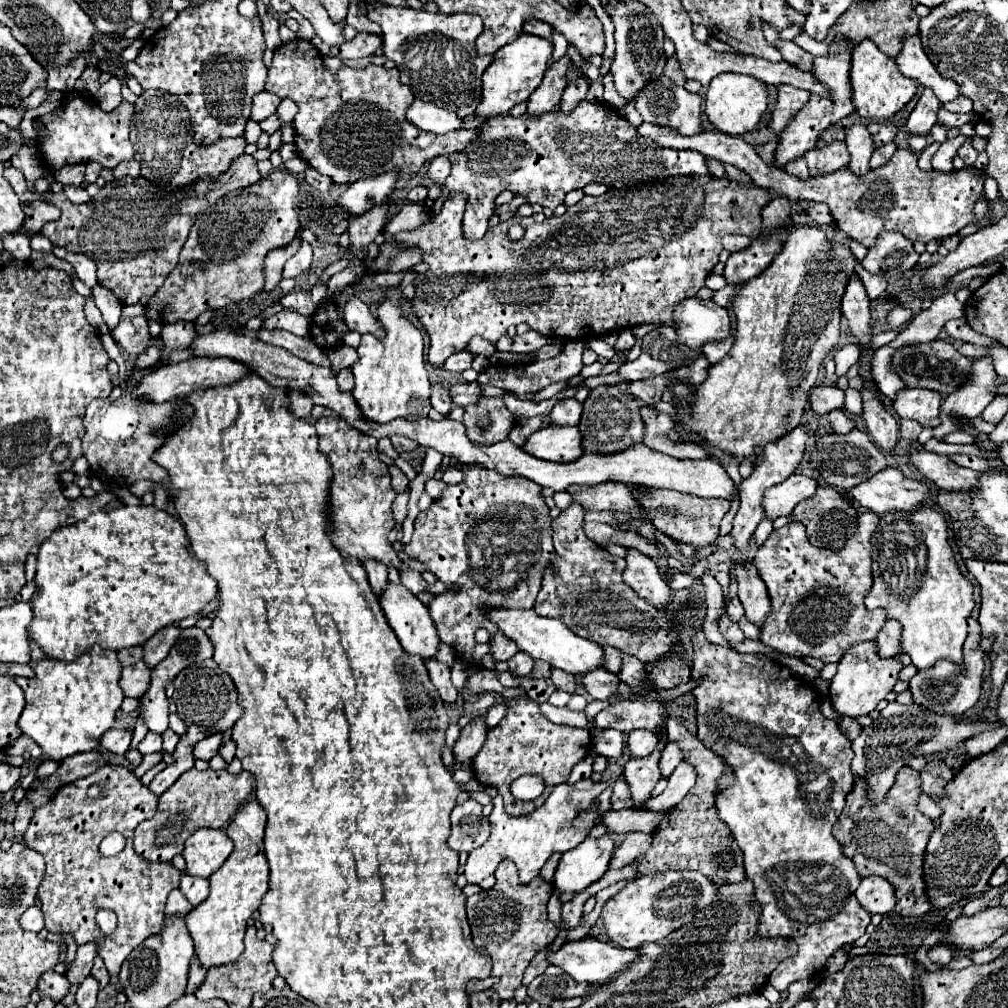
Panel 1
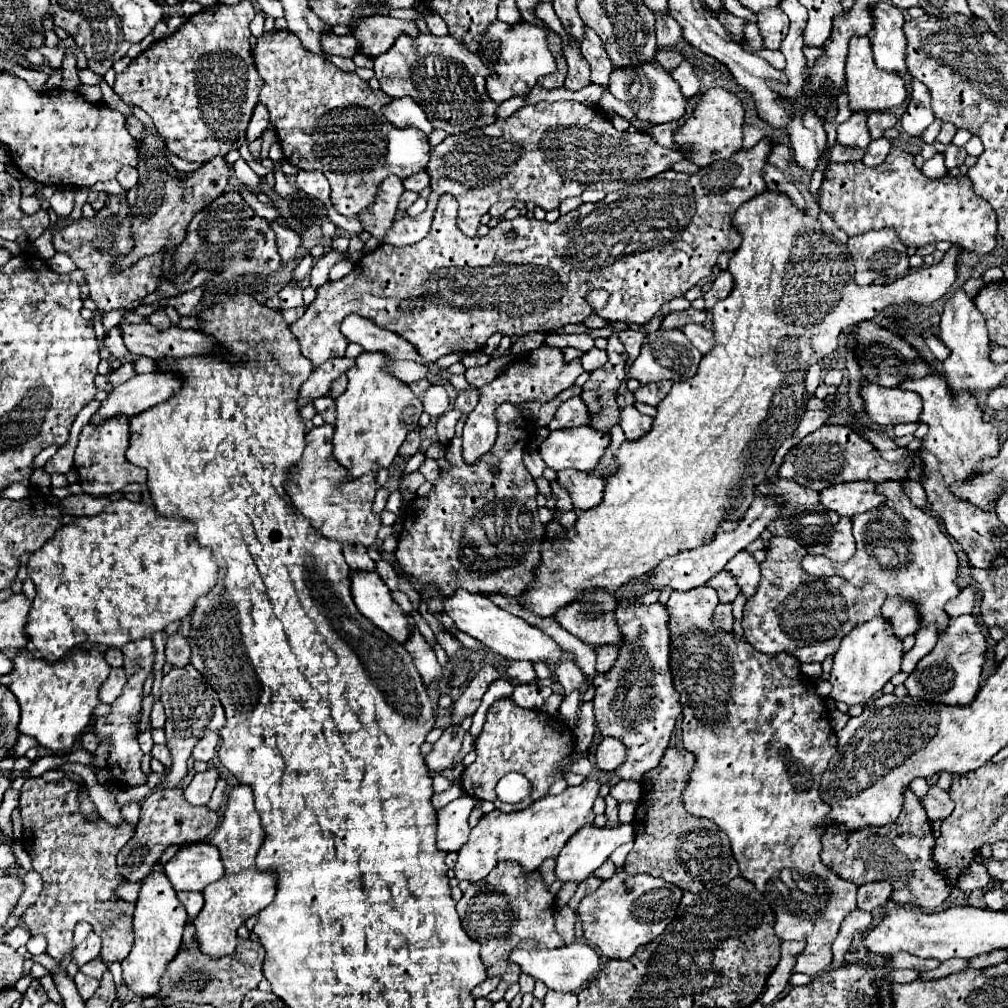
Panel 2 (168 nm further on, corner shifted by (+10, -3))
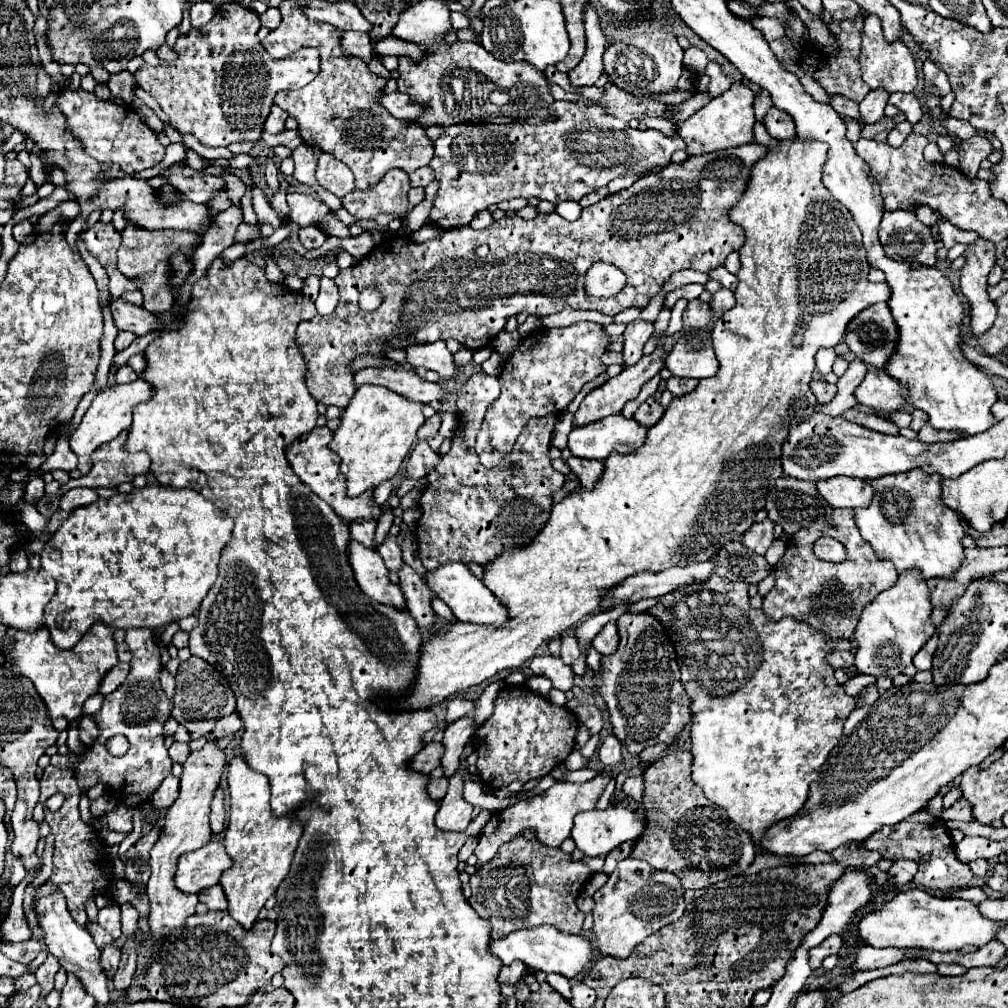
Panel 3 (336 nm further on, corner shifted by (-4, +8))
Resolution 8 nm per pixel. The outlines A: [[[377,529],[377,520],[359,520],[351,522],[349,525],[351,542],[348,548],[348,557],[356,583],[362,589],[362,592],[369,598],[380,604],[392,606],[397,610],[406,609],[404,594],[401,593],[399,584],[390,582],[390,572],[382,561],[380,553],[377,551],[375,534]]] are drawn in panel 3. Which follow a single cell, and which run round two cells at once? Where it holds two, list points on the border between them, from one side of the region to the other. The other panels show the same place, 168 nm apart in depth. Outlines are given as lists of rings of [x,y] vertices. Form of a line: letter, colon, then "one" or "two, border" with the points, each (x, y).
A: two, border (351, 541), (355, 540), (367, 547), (376, 549)

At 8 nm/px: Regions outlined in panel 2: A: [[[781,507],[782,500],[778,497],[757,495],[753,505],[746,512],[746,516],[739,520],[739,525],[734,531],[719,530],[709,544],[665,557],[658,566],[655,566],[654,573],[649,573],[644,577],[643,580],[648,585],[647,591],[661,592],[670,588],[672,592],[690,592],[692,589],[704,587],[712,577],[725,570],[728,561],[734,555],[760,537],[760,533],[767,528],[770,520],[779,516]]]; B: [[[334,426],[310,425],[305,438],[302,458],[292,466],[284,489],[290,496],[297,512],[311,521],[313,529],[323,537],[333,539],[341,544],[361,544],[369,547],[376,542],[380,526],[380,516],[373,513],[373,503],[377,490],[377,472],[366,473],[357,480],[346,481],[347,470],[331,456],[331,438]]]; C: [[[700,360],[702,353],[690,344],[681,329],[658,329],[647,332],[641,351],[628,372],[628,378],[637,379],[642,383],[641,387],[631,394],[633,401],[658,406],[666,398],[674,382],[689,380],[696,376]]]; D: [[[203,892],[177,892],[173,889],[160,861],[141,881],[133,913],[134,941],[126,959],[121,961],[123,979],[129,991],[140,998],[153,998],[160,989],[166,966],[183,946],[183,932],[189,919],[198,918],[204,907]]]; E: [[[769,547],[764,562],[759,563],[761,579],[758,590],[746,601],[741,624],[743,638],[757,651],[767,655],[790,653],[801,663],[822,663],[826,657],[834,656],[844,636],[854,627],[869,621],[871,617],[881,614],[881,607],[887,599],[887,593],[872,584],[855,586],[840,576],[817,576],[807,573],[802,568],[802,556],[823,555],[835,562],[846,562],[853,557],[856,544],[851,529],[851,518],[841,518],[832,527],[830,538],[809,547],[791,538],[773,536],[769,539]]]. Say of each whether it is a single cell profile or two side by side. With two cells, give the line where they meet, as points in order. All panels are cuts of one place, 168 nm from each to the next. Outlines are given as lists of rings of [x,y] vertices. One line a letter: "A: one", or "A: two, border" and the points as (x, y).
A: one
B: one
C: two, border (673, 382), (664, 379), (641, 385)
D: two, border (177, 892), (177, 898), (189, 918)
E: one

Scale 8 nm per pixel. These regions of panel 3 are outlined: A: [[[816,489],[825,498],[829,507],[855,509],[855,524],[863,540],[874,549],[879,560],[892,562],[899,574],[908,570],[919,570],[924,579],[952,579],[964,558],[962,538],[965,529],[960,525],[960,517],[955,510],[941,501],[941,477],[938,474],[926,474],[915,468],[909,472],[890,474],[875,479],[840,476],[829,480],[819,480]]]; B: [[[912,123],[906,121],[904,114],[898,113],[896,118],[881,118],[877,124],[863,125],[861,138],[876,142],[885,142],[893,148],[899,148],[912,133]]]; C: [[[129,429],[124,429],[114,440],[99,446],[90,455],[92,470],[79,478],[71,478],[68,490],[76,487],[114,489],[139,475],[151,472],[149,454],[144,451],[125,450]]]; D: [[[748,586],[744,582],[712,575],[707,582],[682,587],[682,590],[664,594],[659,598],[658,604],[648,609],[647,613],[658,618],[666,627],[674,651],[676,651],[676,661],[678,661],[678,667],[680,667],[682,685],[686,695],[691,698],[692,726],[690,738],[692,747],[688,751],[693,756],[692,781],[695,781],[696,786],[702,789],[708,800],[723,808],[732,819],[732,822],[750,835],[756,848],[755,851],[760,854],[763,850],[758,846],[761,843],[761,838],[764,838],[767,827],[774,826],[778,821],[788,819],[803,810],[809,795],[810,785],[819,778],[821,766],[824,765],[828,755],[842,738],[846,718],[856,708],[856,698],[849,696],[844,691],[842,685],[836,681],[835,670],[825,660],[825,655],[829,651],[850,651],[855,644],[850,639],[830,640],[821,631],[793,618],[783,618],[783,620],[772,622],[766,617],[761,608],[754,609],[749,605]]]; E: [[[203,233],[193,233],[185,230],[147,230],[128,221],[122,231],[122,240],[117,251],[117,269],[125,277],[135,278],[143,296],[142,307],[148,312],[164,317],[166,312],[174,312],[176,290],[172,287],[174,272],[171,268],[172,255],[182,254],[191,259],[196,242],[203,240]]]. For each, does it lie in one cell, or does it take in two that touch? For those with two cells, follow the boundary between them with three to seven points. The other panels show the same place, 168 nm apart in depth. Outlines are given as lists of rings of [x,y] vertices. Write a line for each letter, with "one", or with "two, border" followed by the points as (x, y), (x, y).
A: two, border (867, 479), (874, 490), (874, 495), (866, 507), (857, 507), (855, 509)
B: two, border (905, 120), (900, 121), (887, 134), (886, 140)
C: one
D: one
E: one

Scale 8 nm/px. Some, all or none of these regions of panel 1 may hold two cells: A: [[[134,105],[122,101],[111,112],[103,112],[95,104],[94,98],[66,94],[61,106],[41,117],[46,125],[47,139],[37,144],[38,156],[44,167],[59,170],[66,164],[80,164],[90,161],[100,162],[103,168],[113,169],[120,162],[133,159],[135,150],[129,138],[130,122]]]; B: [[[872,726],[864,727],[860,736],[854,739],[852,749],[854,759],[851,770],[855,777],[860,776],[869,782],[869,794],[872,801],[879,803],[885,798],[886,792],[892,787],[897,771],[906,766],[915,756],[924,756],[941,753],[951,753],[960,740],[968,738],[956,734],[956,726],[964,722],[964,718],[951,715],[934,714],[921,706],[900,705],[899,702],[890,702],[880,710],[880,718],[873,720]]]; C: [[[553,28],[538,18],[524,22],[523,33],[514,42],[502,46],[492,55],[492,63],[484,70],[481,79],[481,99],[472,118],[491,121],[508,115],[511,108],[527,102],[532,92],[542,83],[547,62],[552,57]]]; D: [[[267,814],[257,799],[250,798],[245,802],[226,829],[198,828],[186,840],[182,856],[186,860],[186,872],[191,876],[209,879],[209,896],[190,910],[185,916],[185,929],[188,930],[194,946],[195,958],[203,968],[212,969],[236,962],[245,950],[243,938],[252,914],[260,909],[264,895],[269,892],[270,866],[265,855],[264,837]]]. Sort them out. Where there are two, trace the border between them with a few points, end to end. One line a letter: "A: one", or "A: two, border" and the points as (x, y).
A: one
B: one
C: two, border (523, 33), (532, 33), (550, 41)
D: two, border (225, 829), (225, 833), (232, 843), (232, 849), (209, 878)

